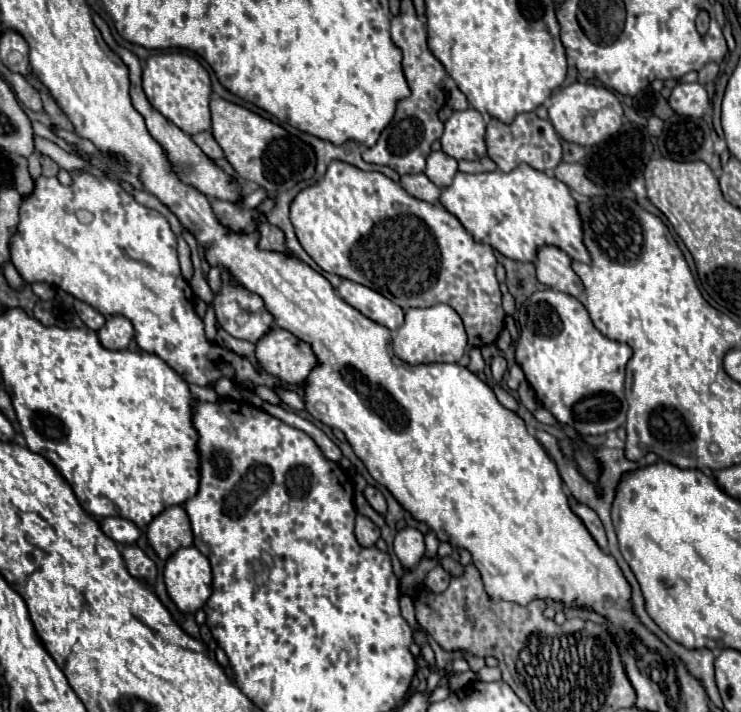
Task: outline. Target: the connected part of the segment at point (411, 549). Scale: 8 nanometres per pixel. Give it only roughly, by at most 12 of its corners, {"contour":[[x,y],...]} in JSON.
{"contour":[[417,528],[395,534],[395,554],[405,570],[425,554],[423,534]]}

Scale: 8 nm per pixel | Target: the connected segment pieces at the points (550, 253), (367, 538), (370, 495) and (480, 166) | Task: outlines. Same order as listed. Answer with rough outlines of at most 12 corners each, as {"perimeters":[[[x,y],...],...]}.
{"perimeters":[[[557,246],[537,250],[541,284],[571,296],[583,284],[571,258]],[[357,514],[355,536],[361,546],[373,546],[379,528]],[[367,485],[364,496],[375,512],[385,514],[387,503],[375,486]],[[489,156],[479,160],[459,160],[461,172],[493,172]]]}

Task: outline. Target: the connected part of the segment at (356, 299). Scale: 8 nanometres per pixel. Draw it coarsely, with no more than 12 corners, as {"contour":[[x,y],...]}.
{"contour":[[351,280],[337,290],[347,304],[389,330],[403,310],[379,292]]}

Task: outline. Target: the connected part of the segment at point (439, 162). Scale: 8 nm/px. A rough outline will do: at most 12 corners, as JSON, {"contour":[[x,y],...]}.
{"contour":[[443,150],[427,156],[425,174],[445,188],[457,174],[457,160]]}

